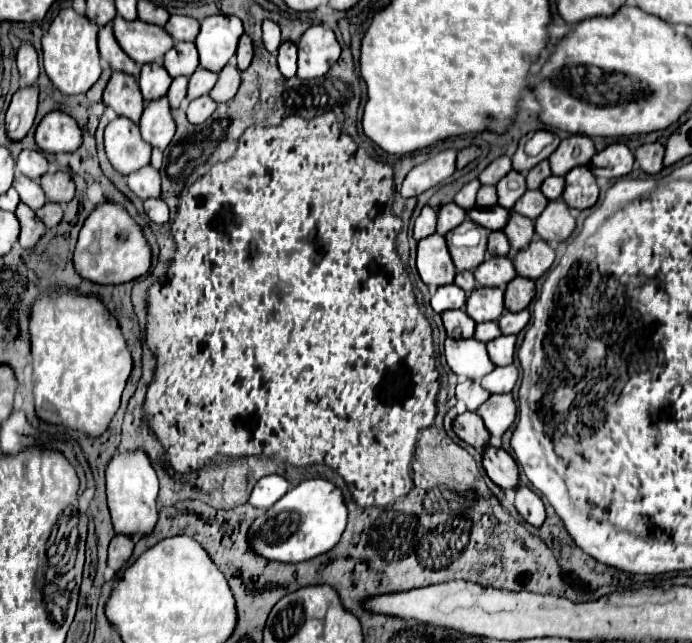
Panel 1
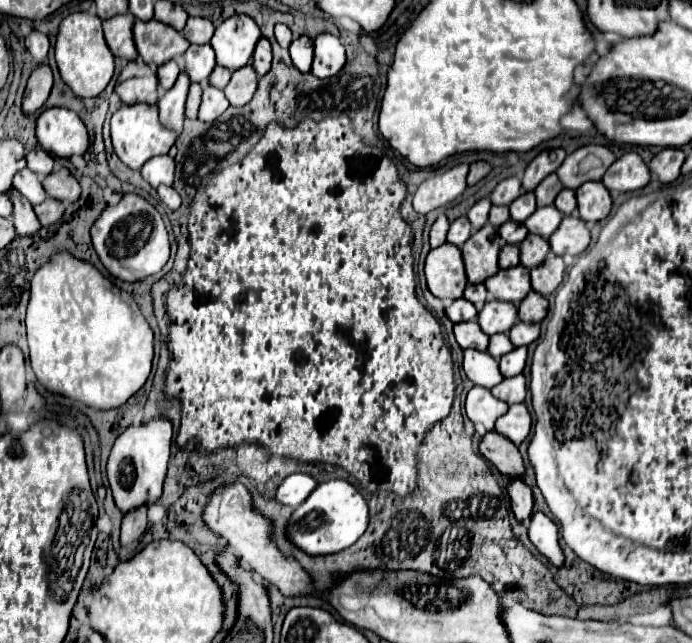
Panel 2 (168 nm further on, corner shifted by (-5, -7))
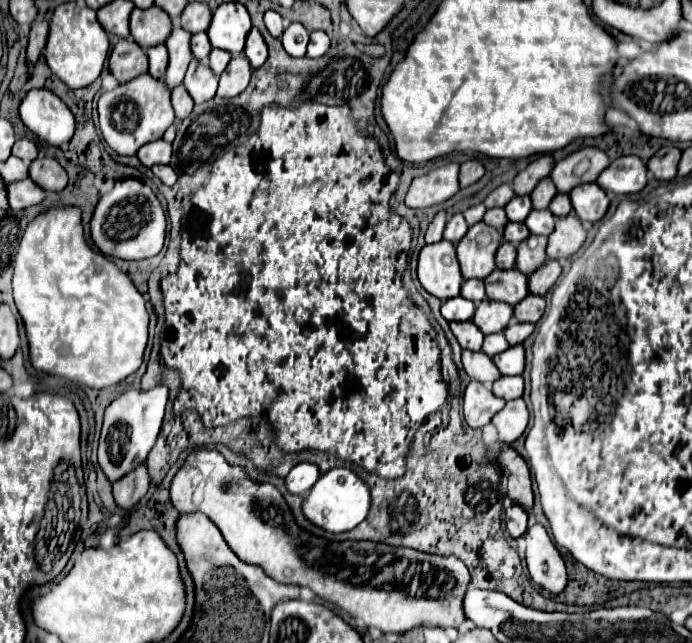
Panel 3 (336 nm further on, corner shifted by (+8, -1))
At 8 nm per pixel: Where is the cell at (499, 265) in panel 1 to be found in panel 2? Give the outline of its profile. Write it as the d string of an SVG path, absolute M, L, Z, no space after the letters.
M525 266L499 270L497 276L491 276L489 280L485 280L485 286L491 298L519 306L521 300L531 292L529 270Z

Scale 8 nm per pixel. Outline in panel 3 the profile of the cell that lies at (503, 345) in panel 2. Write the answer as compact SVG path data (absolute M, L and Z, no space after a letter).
M488 334L484 338L484 344L482 344L482 352L488 354L488 356L496 356L500 354L502 350L506 350L510 344L506 342L504 334Z

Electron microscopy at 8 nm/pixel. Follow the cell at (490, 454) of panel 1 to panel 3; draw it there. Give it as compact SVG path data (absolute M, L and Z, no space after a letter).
M512 504L510 508L506 508L506 528L508 528L508 534L518 538L526 532L526 510L520 506L520 504Z

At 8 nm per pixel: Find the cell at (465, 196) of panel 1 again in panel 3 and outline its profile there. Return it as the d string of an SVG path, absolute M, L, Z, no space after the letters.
M476 204L476 206L470 206L468 210L464 210L462 214L464 214L468 226L472 226L472 224L476 224L476 222L482 220L484 212L486 212L486 206L484 206L484 204Z

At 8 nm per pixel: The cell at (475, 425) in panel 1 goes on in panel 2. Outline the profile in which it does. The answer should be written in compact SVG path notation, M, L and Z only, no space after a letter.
M489 432L483 436L479 450L501 474L505 474L509 478L525 476L525 462L519 454L519 448L509 438L505 438L497 432Z

